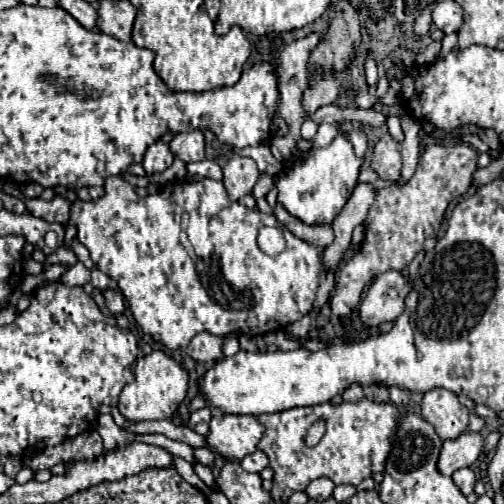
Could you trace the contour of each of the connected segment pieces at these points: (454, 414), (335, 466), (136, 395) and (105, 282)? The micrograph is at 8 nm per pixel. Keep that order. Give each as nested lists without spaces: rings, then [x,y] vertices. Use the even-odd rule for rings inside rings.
[[[430,389],[422,397],[422,417],[436,429],[440,439],[456,439],[468,425],[468,409],[448,389]]]
[[[362,397],[356,403],[320,403],[314,407],[294,407],[292,411],[280,411],[280,415],[258,415],[264,425],[264,435],[256,445],[266,453],[270,467],[274,471],[272,499],[276,503],[286,503],[296,491],[304,491],[310,481],[318,477],[328,477],[336,485],[350,483],[358,485],[362,479],[382,473],[386,459],[392,451],[392,441],[398,429],[400,411],[392,403],[376,403]],[[318,419],[326,419],[326,433],[318,445],[308,447],[304,443],[306,431]]]
[[[152,351],[150,355],[144,355],[142,359],[138,359],[134,367],[134,375],[136,375],[136,381],[126,385],[120,393],[120,403],[118,403],[120,413],[130,421],[170,419],[186,397],[188,371],[168,353]]]
[[[94,267],[91,271],[90,283],[94,288],[104,290],[106,288],[119,290],[116,281],[110,279],[107,275],[101,272],[97,267]]]

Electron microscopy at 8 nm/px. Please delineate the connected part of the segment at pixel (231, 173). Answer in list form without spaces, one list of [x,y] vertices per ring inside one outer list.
[[[235,155],[226,162],[222,171],[222,181],[232,201],[250,195],[260,177],[256,162],[250,157]]]

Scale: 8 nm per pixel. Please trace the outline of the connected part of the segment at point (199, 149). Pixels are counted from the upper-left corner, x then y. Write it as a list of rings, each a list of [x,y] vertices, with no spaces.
[[[188,131],[188,133],[178,133],[170,141],[170,151],[176,159],[184,163],[192,161],[202,161],[204,159],[204,135],[202,131]]]

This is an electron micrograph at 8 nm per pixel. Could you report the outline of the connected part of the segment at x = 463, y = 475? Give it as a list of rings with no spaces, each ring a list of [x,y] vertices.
[[[464,467],[464,469],[460,469],[460,471],[456,471],[456,473],[452,475],[452,481],[456,483],[456,487],[458,487],[464,495],[470,495],[470,493],[474,491],[476,475],[474,475],[474,471],[472,471],[472,469]]]

